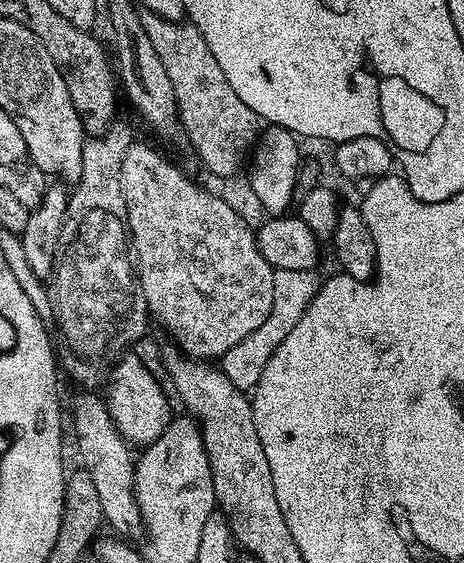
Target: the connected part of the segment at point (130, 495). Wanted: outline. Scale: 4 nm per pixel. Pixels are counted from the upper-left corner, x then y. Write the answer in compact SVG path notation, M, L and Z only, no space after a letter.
M78 392L78 395L74 398L74 434L78 437L78 454L82 457L80 466L81 469L88 472L88 476L92 476L92 484L96 484L96 492L100 496L100 508L105 525L107 527L111 526L118 533L115 535L126 540L134 540L130 538L136 537L137 534L141 535L144 530L142 517L138 511L138 501L134 495L134 464L136 458L133 453L130 455L131 447L116 428L110 413L106 410L105 401L99 395L97 398L94 394L97 393Z

